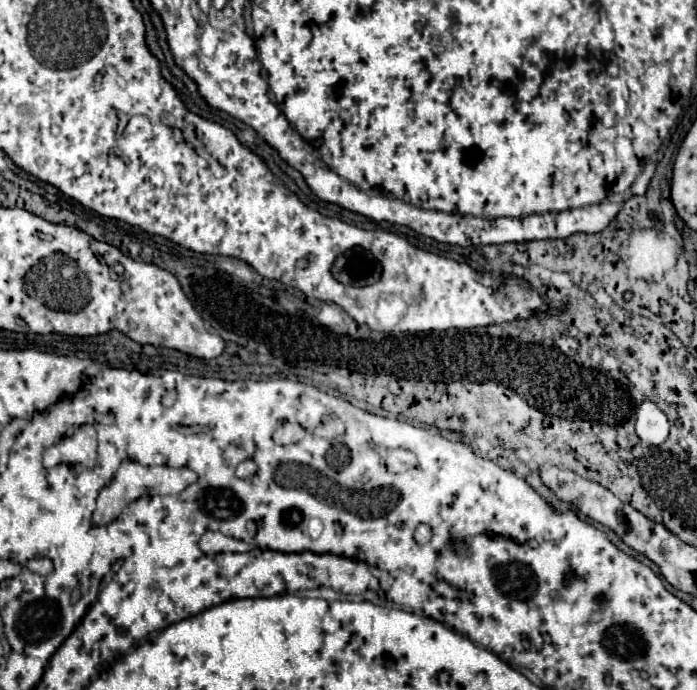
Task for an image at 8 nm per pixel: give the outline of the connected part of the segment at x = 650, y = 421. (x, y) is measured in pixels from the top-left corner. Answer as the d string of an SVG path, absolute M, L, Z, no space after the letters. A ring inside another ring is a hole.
M644 401L636 413L636 433L648 447L658 447L668 439L666 415L650 401Z

